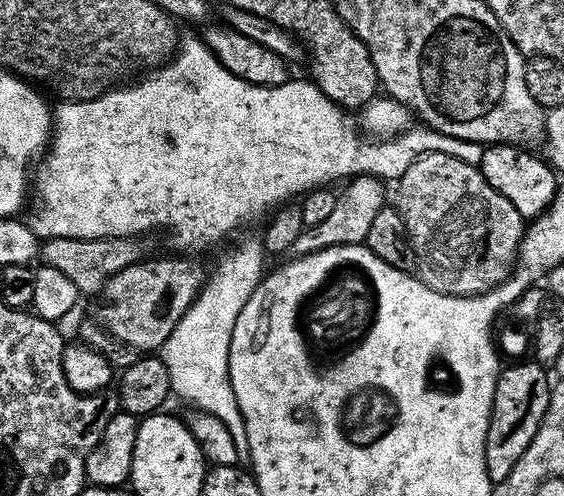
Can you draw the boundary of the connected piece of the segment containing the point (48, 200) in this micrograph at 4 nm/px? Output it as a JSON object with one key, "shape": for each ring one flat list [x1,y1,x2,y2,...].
{"shape":[[188,36,179,41,178,47,171,60,159,65,155,70,141,75,137,84,129,88,116,86,111,90,94,97,93,100,73,100,61,103,54,112,54,123,50,143,46,149,46,155,42,163,34,172,34,192,40,195,40,201,32,212,30,227,37,238,106,238,107,236,135,236,140,232,148,232,151,228,169,228,172,231,172,240,177,244,179,251,184,254,200,254,203,248,224,240,243,220,256,216,259,212,267,213,273,206,286,202,290,196,299,197,301,194,317,187,327,185,330,181,351,178,354,176,374,176,381,182,399,181,400,175,416,161,419,156,437,152,438,154,450,154,450,158,462,158,462,162,479,166,482,162,482,154,485,145,476,144,473,140,463,140,436,132,430,127,409,127,408,131,391,138,380,138,373,142,371,139,360,140,361,133,347,120,345,113,339,104,317,88,311,79,296,80,289,78,284,84,278,86,258,86,230,74,226,66,222,66,219,58,208,49,203,39]]}

